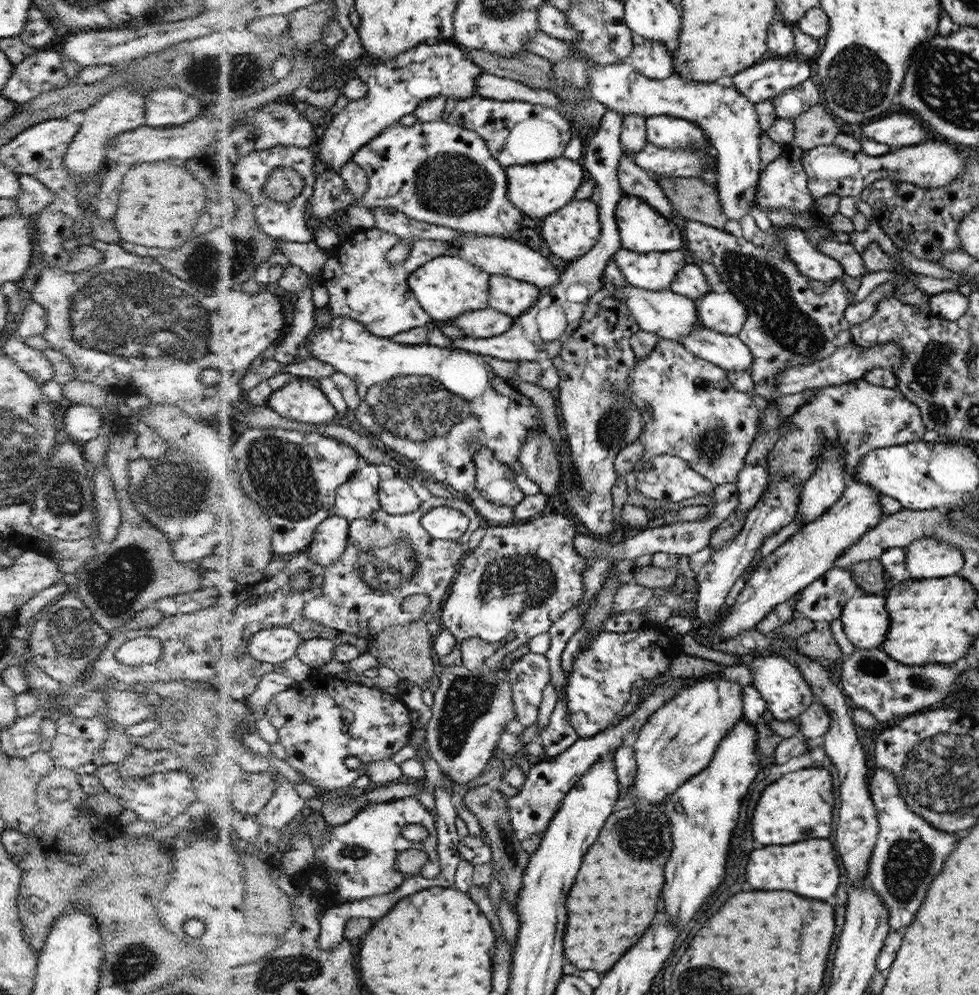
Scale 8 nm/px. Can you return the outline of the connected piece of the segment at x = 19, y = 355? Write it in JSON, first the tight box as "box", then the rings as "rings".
{"box":[1,334,54,386],"rings":[[[18,334],[12,335],[1,350],[8,359],[14,360],[23,372],[42,386],[42,383],[52,380],[54,376],[52,365],[41,350],[28,347],[23,339]]]}

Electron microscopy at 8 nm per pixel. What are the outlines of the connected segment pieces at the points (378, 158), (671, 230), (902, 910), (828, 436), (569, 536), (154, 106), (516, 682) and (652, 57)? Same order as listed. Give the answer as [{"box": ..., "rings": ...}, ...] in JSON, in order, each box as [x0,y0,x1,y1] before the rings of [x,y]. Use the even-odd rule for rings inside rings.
[{"box":[354,120,527,239],"rings":[[[448,120],[390,126],[368,146],[360,148],[354,159],[370,177],[370,190],[361,199],[367,208],[390,207],[420,222],[448,226],[478,236],[506,236],[512,239],[522,236],[522,230],[527,228],[524,225],[525,213],[508,199],[506,170],[490,153],[486,141],[476,132]]]},{"box":[615,194,684,252],"rings":[[[624,194],[615,205],[615,219],[620,235],[620,247],[632,249],[634,252],[670,252],[670,250],[678,250],[684,244],[682,242],[682,234],[676,226],[676,222],[665,217],[663,213],[656,209],[653,205],[649,205],[638,196],[632,194]]]},{"box":[869,770,957,932],"rings":[[[876,770],[870,784],[870,795],[876,805],[878,839],[872,854],[869,875],[872,890],[880,896],[888,912],[891,932],[908,927],[927,896],[931,883],[942,870],[944,858],[956,848],[957,834],[948,834],[930,826],[921,816],[914,814],[900,796],[898,782],[888,770]]]},{"box":[763,382,927,492],"rings":[[[850,382],[838,386],[823,387],[817,390],[809,402],[800,406],[793,415],[788,417],[787,432],[784,435],[778,433],[776,446],[768,451],[768,483],[764,484],[763,492],[766,492],[772,484],[778,484],[782,478],[798,480],[800,486],[814,474],[820,465],[820,460],[826,448],[842,448],[842,470],[846,480],[851,482],[856,476],[856,466],[862,462],[864,455],[876,448],[902,445],[921,441],[927,429],[922,423],[919,407],[906,401],[897,389],[881,388],[868,382]]]},{"box":[440,514,588,673],"rings":[[[560,514],[537,517],[517,524],[495,524],[488,527],[476,549],[467,553],[451,595],[443,606],[441,626],[454,634],[457,645],[450,654],[440,659],[440,665],[464,665],[464,641],[478,637],[491,643],[504,642],[495,654],[484,659],[480,670],[482,673],[496,672],[504,657],[529,645],[534,636],[551,630],[556,620],[584,598],[584,569],[588,567],[588,559],[580,556],[575,548],[576,533],[580,531],[572,518]]]},{"box":[144,86,200,128],"rings":[[[165,86],[148,90],[144,101],[146,125],[156,128],[183,125],[196,118],[200,113],[200,102],[180,88],[182,86]]]},{"box":[507,652,550,727],"rings":[[[530,652],[514,661],[507,671],[514,696],[516,720],[525,727],[538,722],[538,706],[542,692],[550,680],[550,667],[545,654]]]},{"box":[628,37,675,79],"rings":[[[644,37],[642,41],[634,44],[628,61],[648,78],[667,79],[675,70],[673,56],[670,55],[668,46],[662,41]]]}]

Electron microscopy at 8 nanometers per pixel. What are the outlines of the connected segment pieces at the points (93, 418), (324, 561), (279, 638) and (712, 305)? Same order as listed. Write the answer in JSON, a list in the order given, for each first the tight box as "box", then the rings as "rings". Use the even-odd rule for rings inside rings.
[{"box":[64,404,102,446],"rings":[[[75,404],[67,409],[64,427],[70,439],[81,446],[97,438],[102,427],[102,412],[94,406]]]},{"box":[308,516,351,567],"rings":[[[330,516],[320,524],[314,542],[308,548],[310,557],[324,566],[330,567],[342,559],[348,550],[351,522],[344,516]]]},{"box":[250,626,303,664],"rings":[[[290,626],[260,631],[250,641],[250,664],[286,662],[297,656],[303,643],[302,636]]]},{"box":[695,291,748,335],"rings":[[[708,291],[695,300],[702,325],[720,333],[738,335],[748,320],[747,306],[732,293]]]}]

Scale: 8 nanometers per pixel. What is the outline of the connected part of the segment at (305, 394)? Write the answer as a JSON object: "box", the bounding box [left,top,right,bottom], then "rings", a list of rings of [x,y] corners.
{"box":[267,381,339,425],"rings":[[[297,381],[278,390],[267,404],[282,417],[299,420],[299,425],[330,425],[339,411],[322,390],[310,382]]]}

